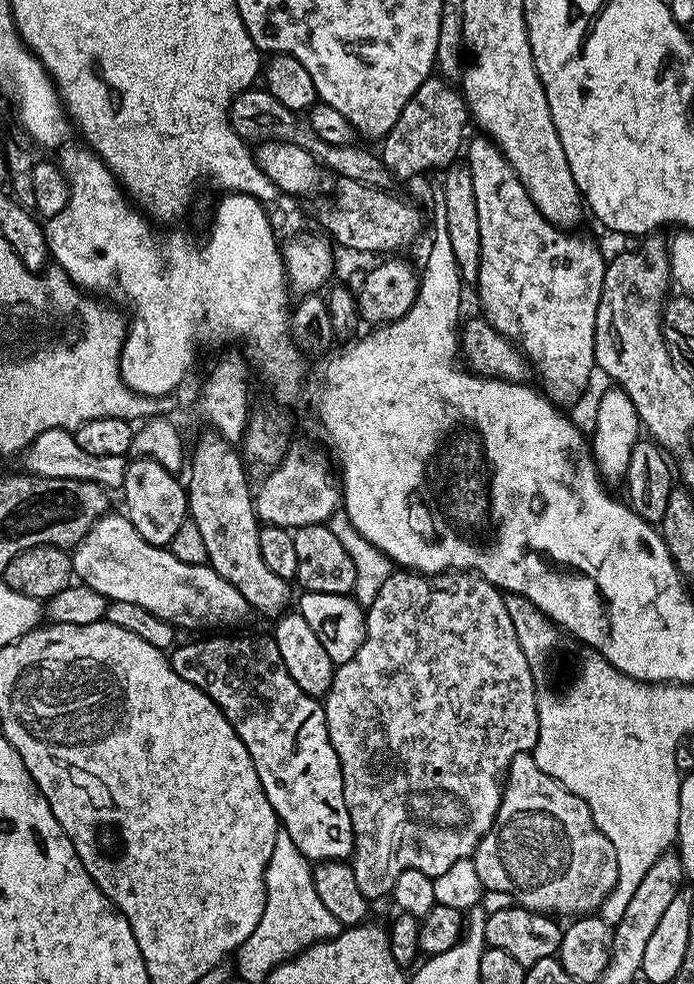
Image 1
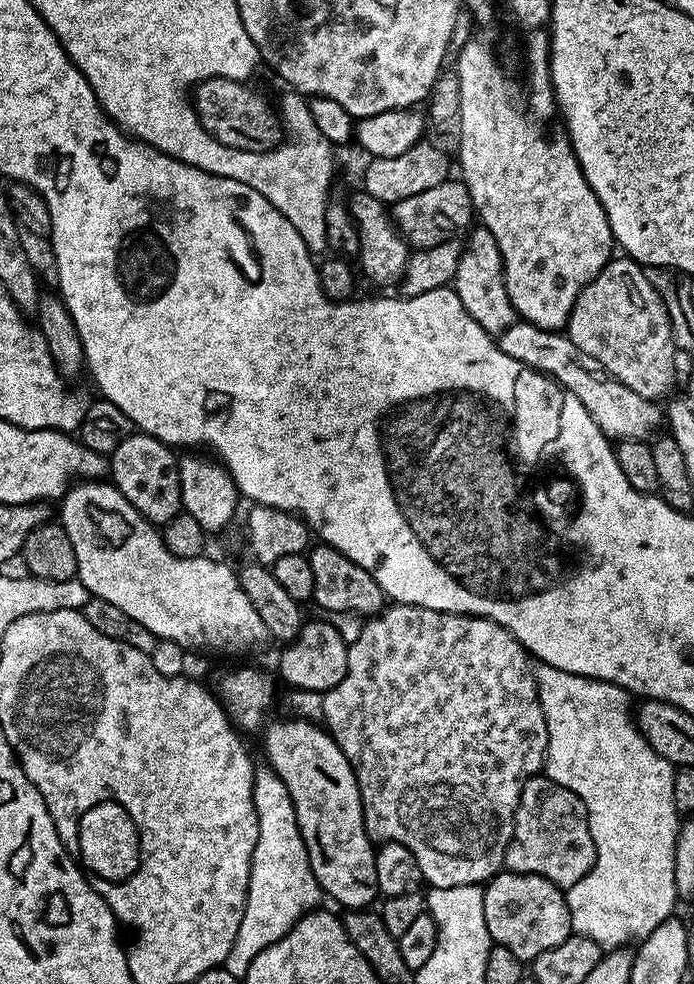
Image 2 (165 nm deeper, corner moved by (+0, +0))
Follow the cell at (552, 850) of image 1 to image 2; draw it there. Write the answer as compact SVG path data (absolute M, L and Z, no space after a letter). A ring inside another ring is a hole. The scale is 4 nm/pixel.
M543 774L530 777L520 795L503 867L518 874L538 874L566 890L586 878L595 861L596 847L594 838L590 838L588 811L582 798Z

